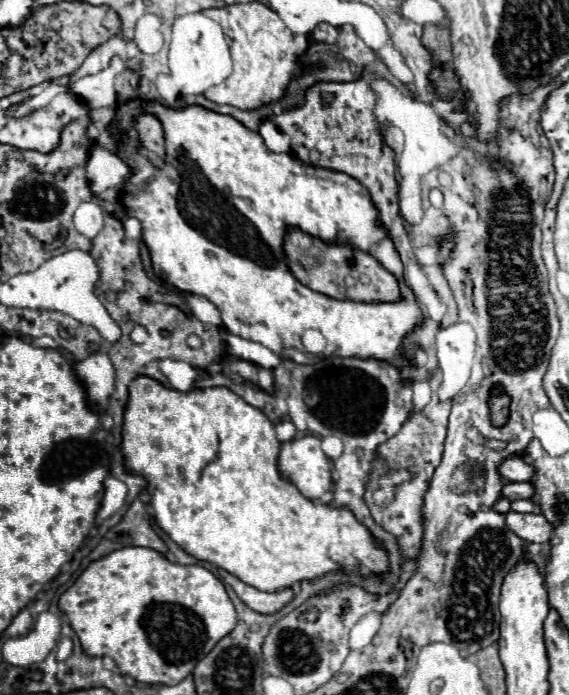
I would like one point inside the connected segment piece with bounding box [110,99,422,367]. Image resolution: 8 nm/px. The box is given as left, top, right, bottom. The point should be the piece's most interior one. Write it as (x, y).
(213, 219)

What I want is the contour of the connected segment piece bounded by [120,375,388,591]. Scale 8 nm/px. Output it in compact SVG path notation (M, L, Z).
M144 375L134 377L128 391L130 391L130 397L128 397L128 405L124 409L124 427L122 427L122 445L120 445L120 451L124 455L124 467L126 467L126 471L130 471L134 475L142 475L146 479L146 483L148 483L146 491L150 495L150 505L154 509L154 519L156 519L158 527L174 543L178 543L178 547L184 549L188 555L192 555L200 561L214 563L214 565L226 569L228 573L236 575L240 581L248 583L260 591L280 591L284 587L292 587L292 583L296 583L296 581L318 579L318 577L324 577L328 571L336 571L336 569L344 569L346 573L356 573L356 575L358 573L368 575L368 573L386 573L388 571L386 551L376 547L376 541L372 539L370 531L362 523L358 523L356 517L348 509L334 509L334 507L328 507L324 503L310 501L288 479L284 479L280 475L280 471L278 471L280 441L274 433L274 425L270 423L270 419L260 409L248 405L242 397L232 393L228 387L190 389L186 393L180 393L180 391L166 387L160 381L156 381L152 377L144 377Z

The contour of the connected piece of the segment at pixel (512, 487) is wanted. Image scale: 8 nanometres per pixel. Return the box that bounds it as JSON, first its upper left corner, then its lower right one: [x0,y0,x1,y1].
[502,483,534,501]

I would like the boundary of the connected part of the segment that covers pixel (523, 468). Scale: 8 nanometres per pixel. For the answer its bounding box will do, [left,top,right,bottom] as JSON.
[500,457,532,481]

